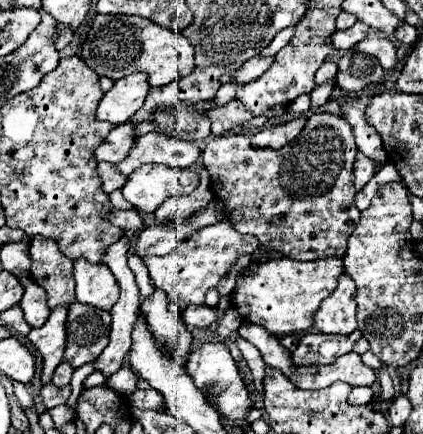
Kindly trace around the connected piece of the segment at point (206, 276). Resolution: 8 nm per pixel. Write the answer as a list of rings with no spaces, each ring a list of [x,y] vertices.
[[[222,220],[214,226],[200,228],[198,232],[194,232],[194,236],[186,236],[186,240],[178,242],[178,248],[174,248],[174,252],[166,256],[144,256],[142,262],[146,264],[154,286],[166,292],[170,312],[182,316],[182,308],[186,308],[186,304],[194,306],[204,304],[206,292],[214,288],[218,280],[226,276],[226,272],[230,272],[230,264],[234,264],[238,256],[254,254],[256,248],[258,240],[254,240],[254,236],[240,234],[238,230],[232,228],[230,222]]]

